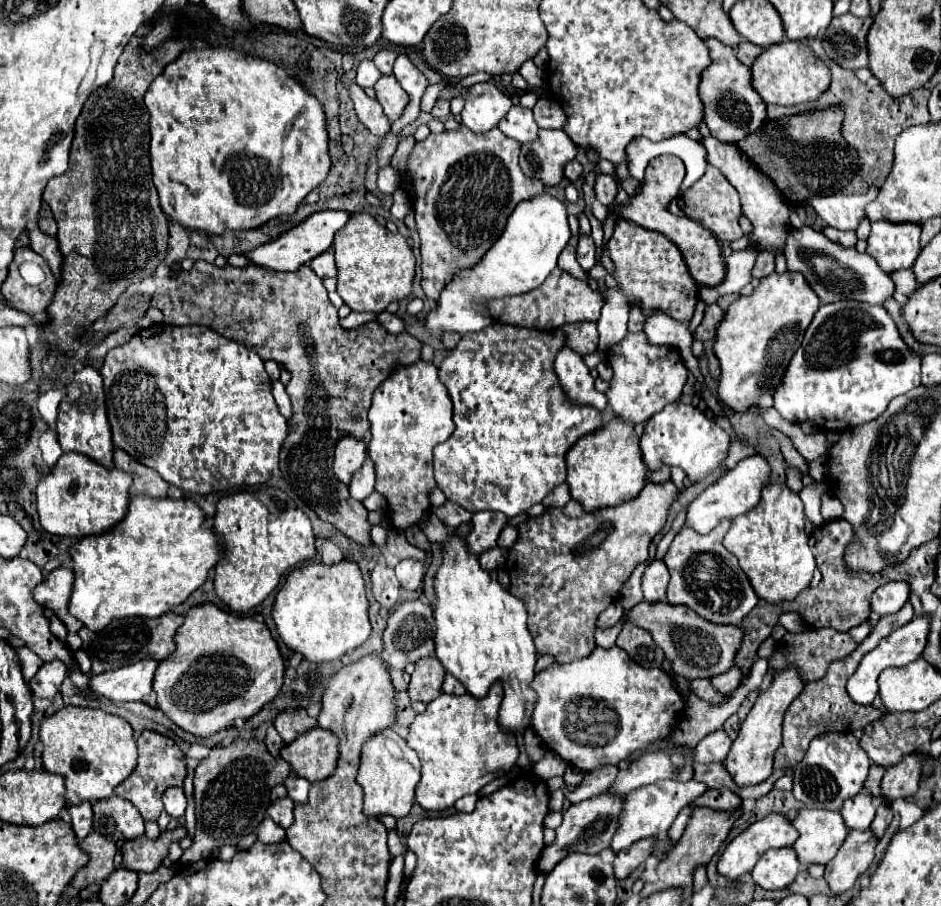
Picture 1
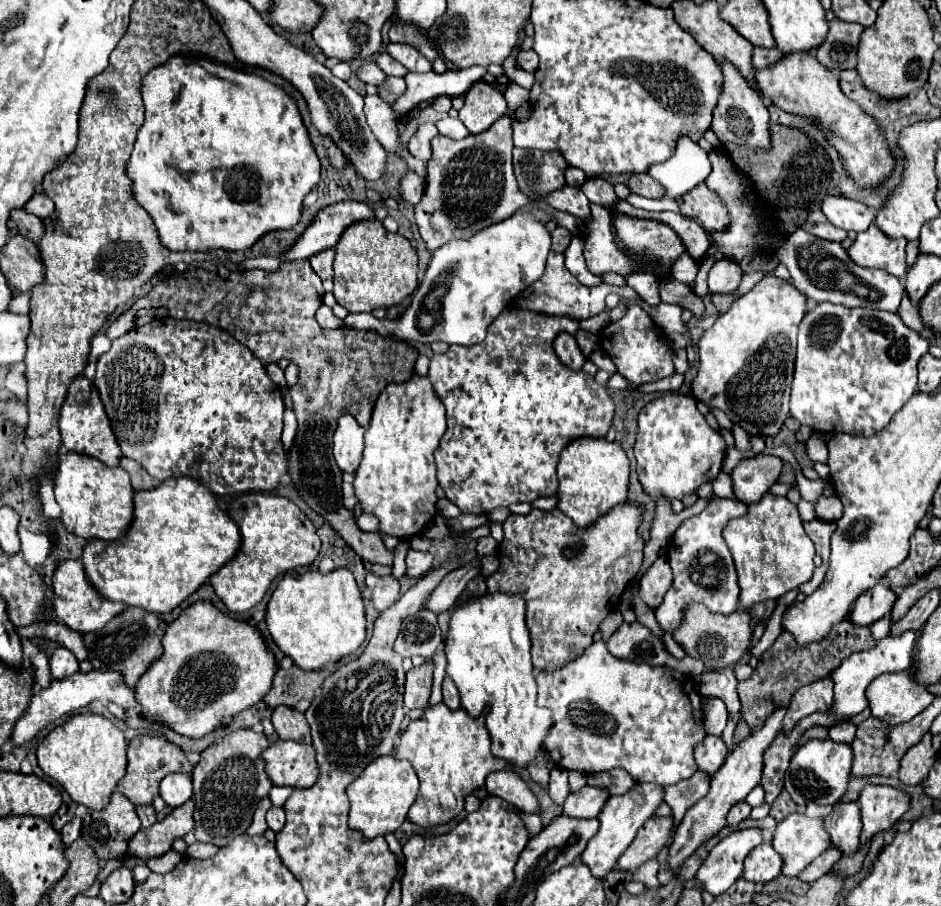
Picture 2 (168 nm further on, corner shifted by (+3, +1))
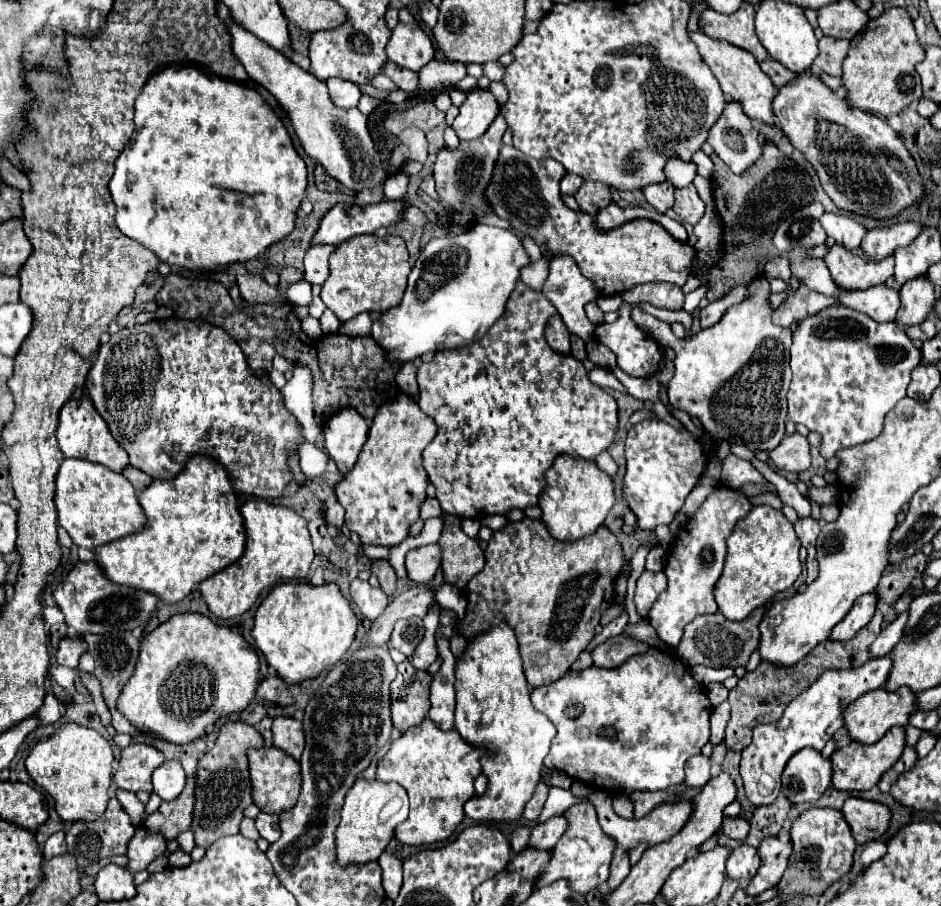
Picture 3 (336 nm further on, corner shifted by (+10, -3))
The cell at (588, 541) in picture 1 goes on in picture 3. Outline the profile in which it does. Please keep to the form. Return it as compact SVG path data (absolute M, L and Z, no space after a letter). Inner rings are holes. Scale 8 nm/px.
M525 517L515 523L509 521L503 529L493 531L493 537L485 549L485 567L467 583L463 633L467 639L473 639L477 631L485 631L485 627L493 625L493 615L503 617L517 635L527 683L531 687L549 685L569 671L579 653L593 639L601 613L615 601L615 579L619 577L623 565L625 555L621 543L603 525L579 541L557 541L551 537L541 519ZM513 565L517 565L519 571L513 571Z

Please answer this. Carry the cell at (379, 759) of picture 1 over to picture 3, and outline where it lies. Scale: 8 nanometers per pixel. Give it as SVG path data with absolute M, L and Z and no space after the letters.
M355 781L349 793L345 795L345 805L341 807L341 823L337 827L337 849L339 863L367 863L377 859L387 843L393 837L393 831L399 823L403 823L409 815L409 797L407 791L399 783L383 783L383 781Z

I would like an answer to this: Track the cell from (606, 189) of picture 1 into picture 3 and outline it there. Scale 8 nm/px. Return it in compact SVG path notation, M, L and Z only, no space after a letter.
M583 181L583 185L579 187L577 195L573 195L573 197L579 203L581 211L597 215L601 211L601 207L611 201L611 191L609 191L609 187L605 183Z

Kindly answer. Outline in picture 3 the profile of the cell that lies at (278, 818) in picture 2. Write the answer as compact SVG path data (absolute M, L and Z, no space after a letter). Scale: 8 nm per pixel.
M259 813L255 817L257 823L257 831L261 833L263 839L267 839L269 843L279 839L279 815L269 815L269 813Z

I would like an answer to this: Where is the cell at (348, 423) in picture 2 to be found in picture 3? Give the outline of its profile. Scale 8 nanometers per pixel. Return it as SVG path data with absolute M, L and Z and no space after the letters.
M351 407L333 413L331 419L325 423L327 453L343 475L355 467L367 431L367 421Z

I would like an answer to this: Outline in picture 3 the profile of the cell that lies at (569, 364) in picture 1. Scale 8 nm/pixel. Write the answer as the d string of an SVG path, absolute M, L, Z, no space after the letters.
M555 315L553 319L549 319L549 325L545 329L545 339L547 339L549 347L553 351L557 351L559 355L569 355L571 353L569 331L567 331L565 323L561 323L561 317L559 315Z

